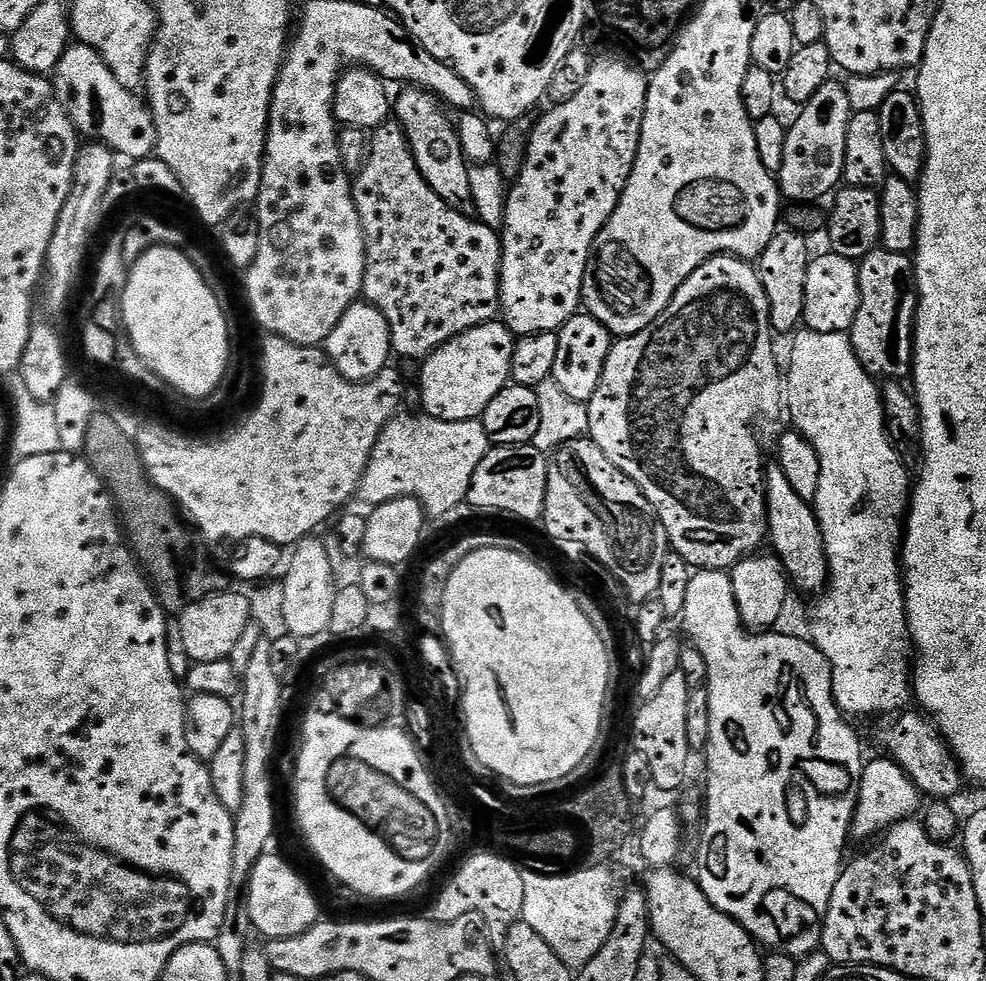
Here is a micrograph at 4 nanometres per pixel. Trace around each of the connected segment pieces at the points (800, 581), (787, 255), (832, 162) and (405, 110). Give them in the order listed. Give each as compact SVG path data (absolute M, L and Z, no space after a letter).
M775 462L767 465L764 487L764 505L768 515L767 539L770 544L772 540L771 551L788 572L793 589L819 593L828 583L828 552L824 549L822 530L813 505L798 498L798 493L790 487L786 474L782 474L780 465Z
M793 230L777 231L775 238L766 246L766 250L758 257L760 281L766 290L766 298L770 302L770 322L773 333L795 333L801 327L806 306L806 270L810 253L808 253L809 237L803 232Z
M829 80L819 88L814 98L808 100L801 109L796 122L788 128L785 153L782 160L782 170L777 175L781 195L791 203L815 203L822 200L822 196L835 191L843 181L846 154L846 128L853 111L850 106L849 95L846 94L844 84Z
M415 86L405 87L403 91L400 97L395 97L394 116L408 134L408 145L422 178L426 178L430 190L434 190L434 194L438 194L438 198L445 200L454 210L465 214L475 213L475 200L470 190L470 168L455 123L450 116L448 120L449 113L431 92Z

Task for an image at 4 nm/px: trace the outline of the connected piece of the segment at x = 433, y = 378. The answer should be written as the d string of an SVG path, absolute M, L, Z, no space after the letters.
M499 319L479 324L438 346L425 356L420 368L420 400L424 403L423 411L429 416L446 422L462 422L463 420L480 420L486 406L494 402L502 389L507 388L512 374L512 351L516 345L512 332Z

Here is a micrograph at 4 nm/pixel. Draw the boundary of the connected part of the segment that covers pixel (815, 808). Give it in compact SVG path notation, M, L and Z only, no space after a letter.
M700 570L695 573L690 582L690 590L686 590L686 606L682 613L682 621L684 620L684 632L689 636L691 647L698 650L702 654L706 662L706 670L708 671L708 680L706 687L708 689L708 697L710 698L709 710L709 742L706 749L706 757L708 756L708 800L706 796L706 807L702 812L702 827L700 832L700 845L696 848L696 872L694 871L694 879L700 888L706 894L706 898L710 898L710 902L718 910L722 910L722 914L726 914L730 918L734 918L734 922L738 922L744 927L757 945L763 946L772 952L781 952L783 956L791 956L793 958L803 958L820 948L820 939L822 938L822 930L824 929L824 919L828 913L830 906L830 894L834 894L834 886L838 882L841 871L846 863L846 855L844 856L844 847L850 841L850 833L852 831L852 819L854 818L854 810L858 802L858 790L860 789L860 775L864 772L866 756L860 753L860 740L856 737L856 732L847 724L845 713L841 712L840 707L836 705L836 699L832 693L832 671L830 670L830 662L822 654L822 650L818 650L811 639L800 636L783 636L780 630L749 630L744 627L742 618L738 612L738 602L734 602L734 586L732 585L732 577L724 570Z

